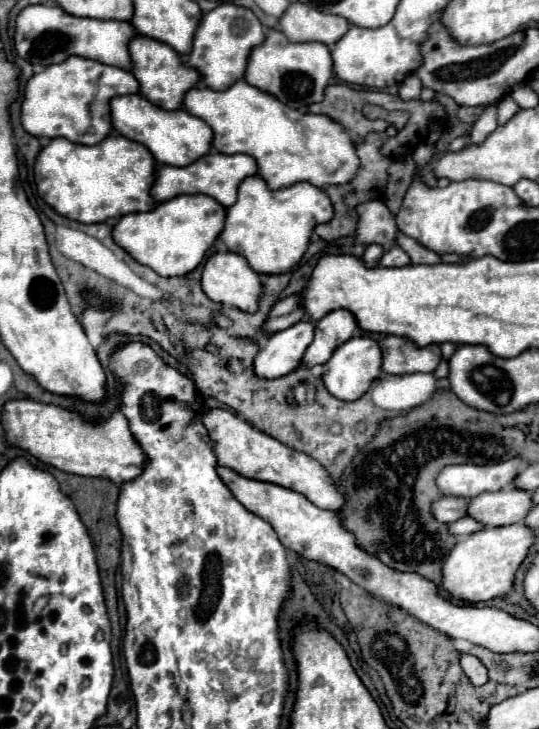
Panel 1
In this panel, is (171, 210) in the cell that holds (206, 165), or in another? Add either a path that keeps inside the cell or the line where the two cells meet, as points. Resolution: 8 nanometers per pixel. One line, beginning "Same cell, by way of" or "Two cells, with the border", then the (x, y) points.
Two cells, with the border (158, 203), (166, 202), (181, 194), (206, 194), (214, 198), (226, 209)

